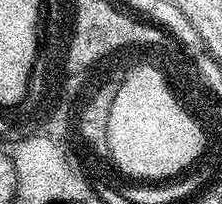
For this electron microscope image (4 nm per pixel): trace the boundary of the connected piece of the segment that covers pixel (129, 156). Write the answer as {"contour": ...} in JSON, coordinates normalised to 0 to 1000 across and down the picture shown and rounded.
{"contour":[[[640,368],[613,377],[604,426],[586,426],[586,446],[568,446],[568,485],[541,495],[532,544],[514,544],[514,603],[495,603],[495,740],[514,740],[514,799],[532,799],[541,828],[532,858],[554,882],[577,868],[608,877],[680,877],[703,907],[743,907],[784,892],[788,877],[820,873],[824,858],[869,843],[896,814],[910,765],[910,716],[919,716],[919,652],[892,642],[892,603],[874,603],[874,583],[856,583],[842,525],[820,525],[806,485],[784,485],[784,446],[766,446],[766,426],[748,426],[739,377],[712,368]]]}

